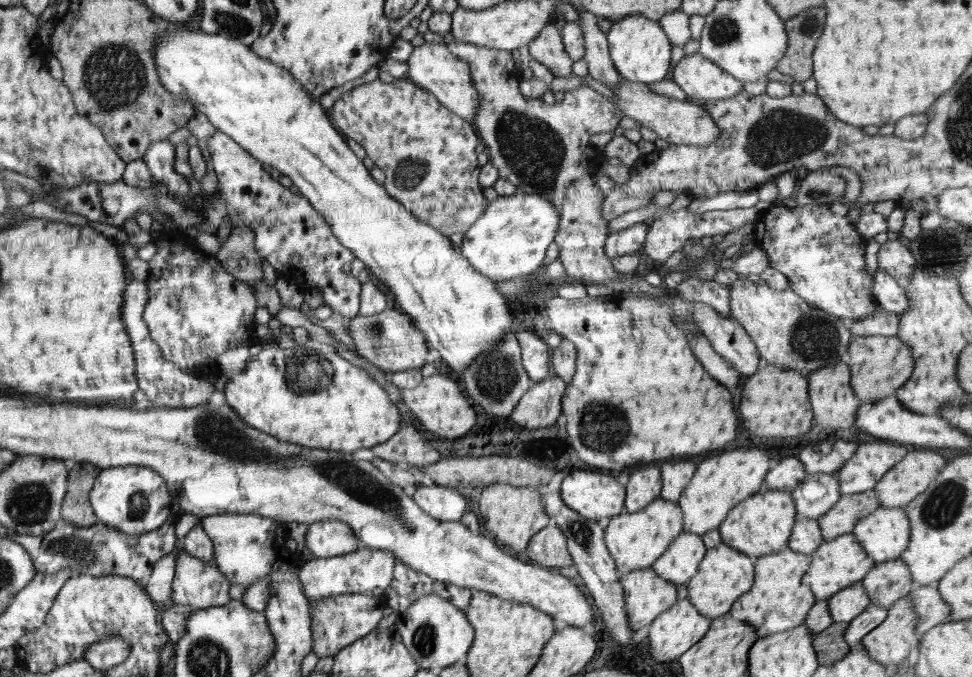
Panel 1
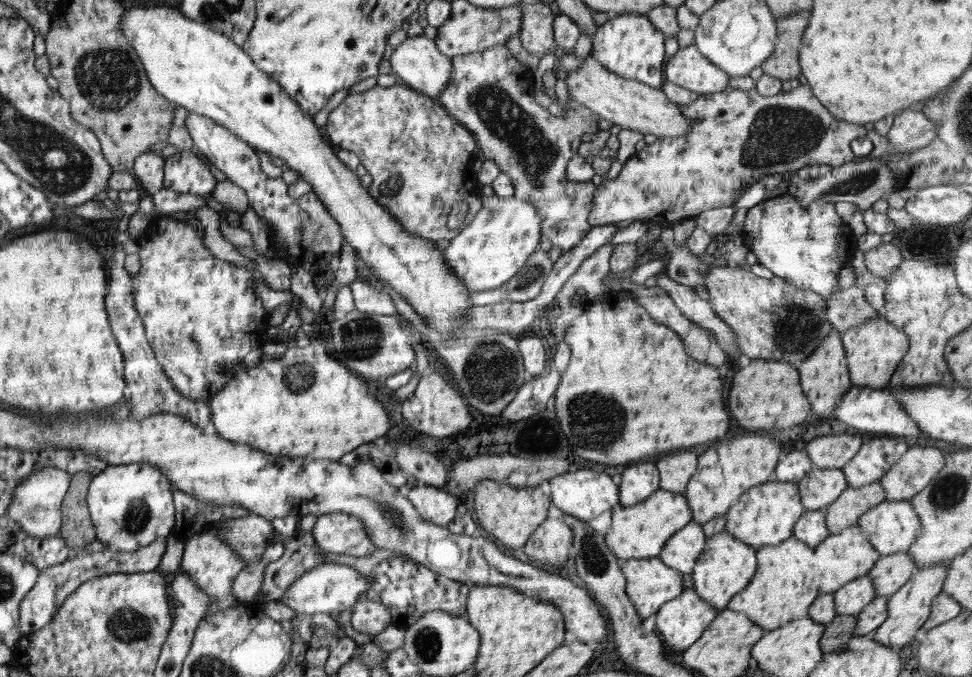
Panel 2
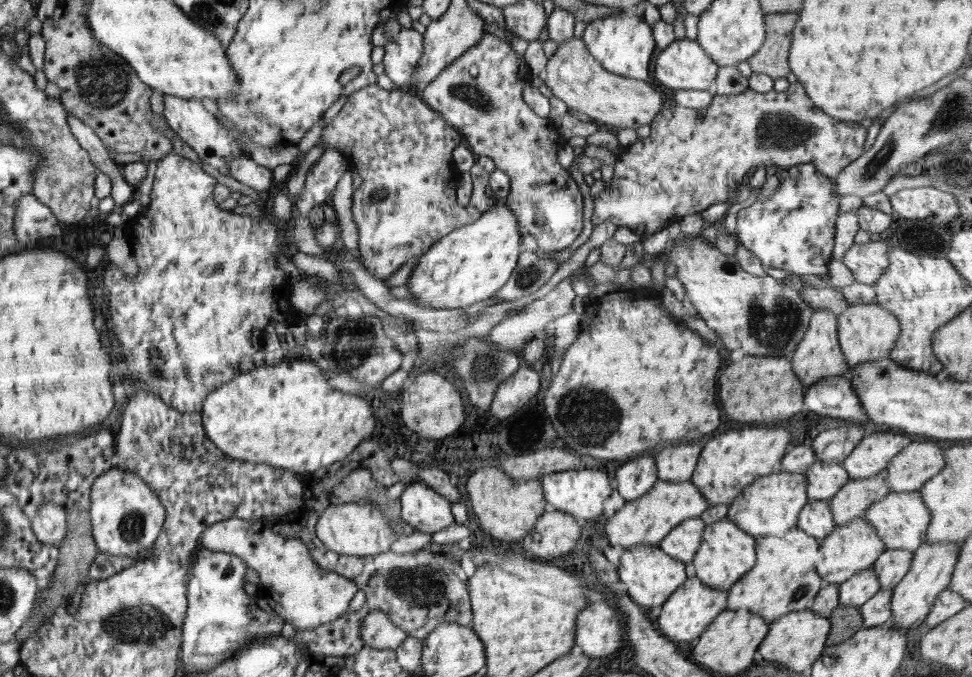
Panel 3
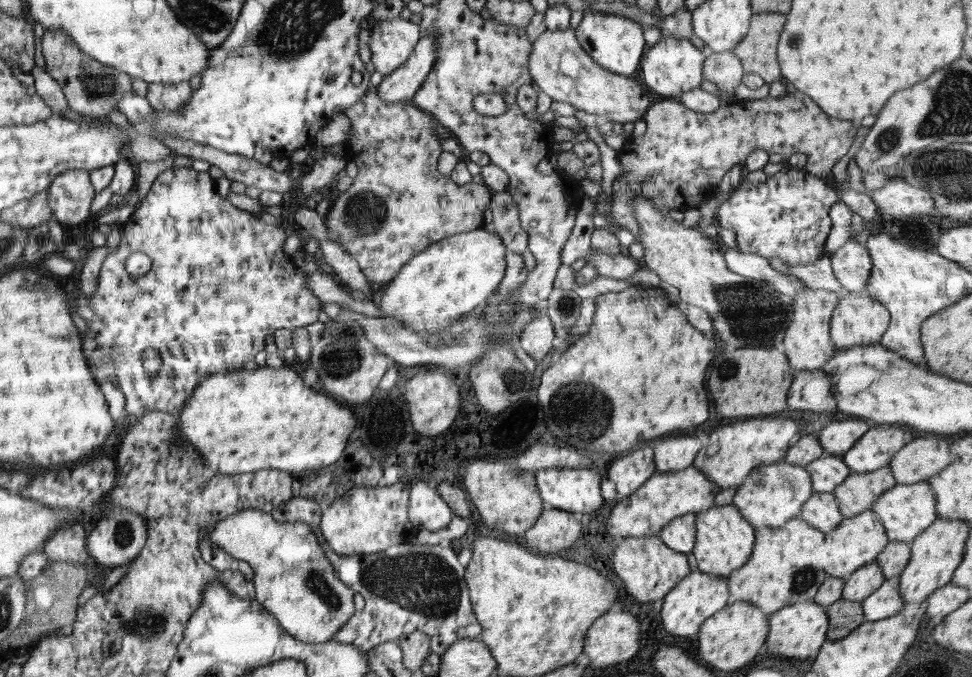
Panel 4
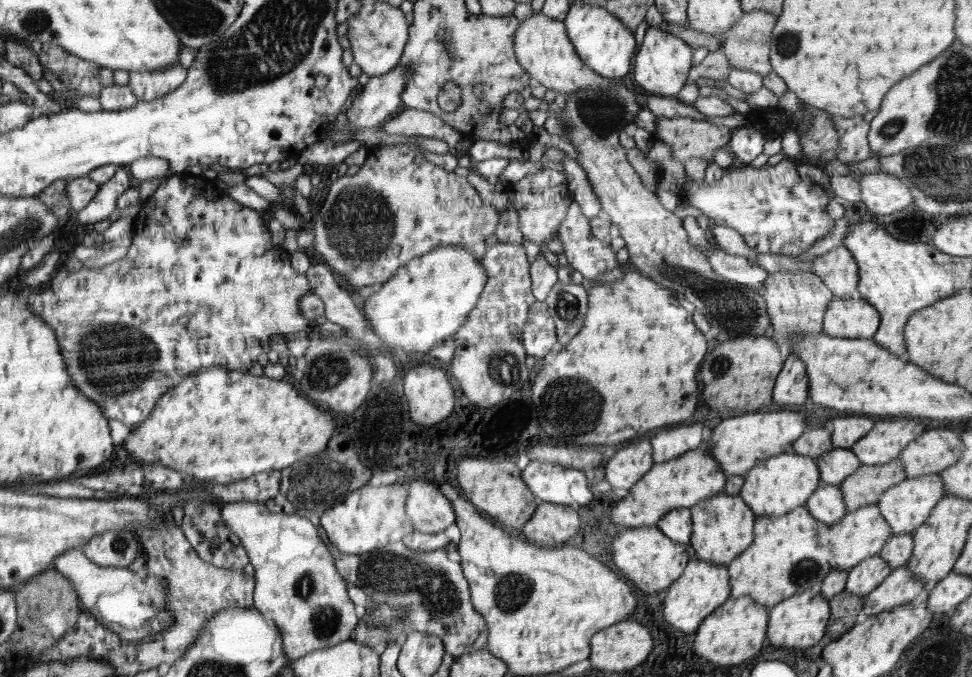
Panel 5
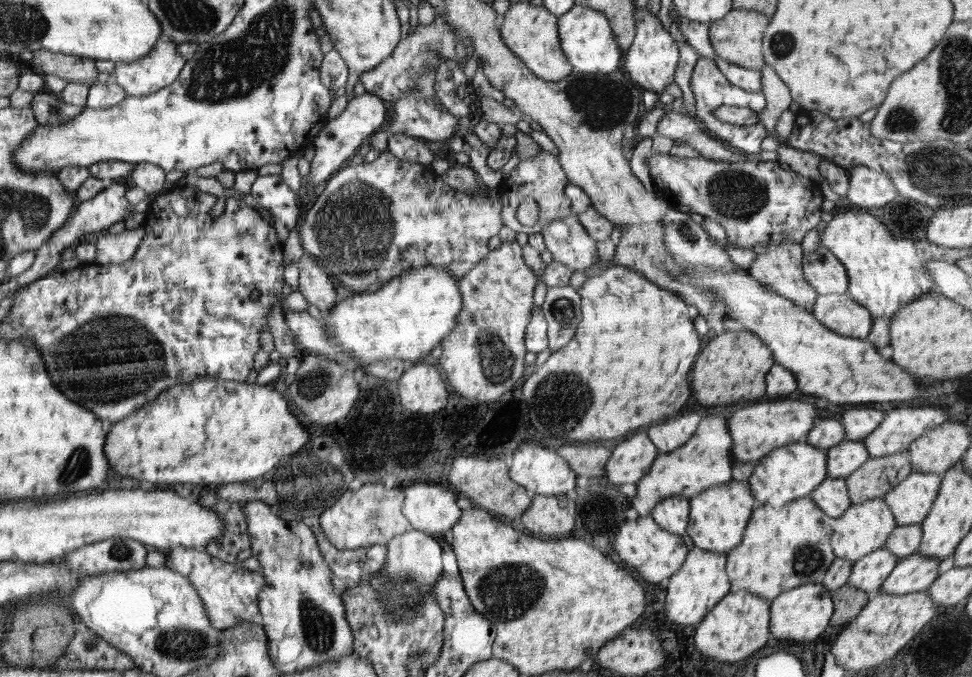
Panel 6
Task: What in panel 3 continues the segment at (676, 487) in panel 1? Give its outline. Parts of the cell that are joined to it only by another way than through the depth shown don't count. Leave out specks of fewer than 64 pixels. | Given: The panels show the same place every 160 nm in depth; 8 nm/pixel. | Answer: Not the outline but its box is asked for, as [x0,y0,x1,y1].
[653,444,703,482]

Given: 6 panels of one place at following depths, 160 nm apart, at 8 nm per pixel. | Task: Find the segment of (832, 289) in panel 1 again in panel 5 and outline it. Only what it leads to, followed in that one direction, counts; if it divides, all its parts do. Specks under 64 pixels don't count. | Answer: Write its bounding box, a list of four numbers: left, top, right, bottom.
[678,156,835,256]

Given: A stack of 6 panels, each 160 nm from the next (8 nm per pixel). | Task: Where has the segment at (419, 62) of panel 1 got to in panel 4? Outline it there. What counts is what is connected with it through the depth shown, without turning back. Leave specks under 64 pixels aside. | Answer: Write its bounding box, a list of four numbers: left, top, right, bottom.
[369,17,420,74]

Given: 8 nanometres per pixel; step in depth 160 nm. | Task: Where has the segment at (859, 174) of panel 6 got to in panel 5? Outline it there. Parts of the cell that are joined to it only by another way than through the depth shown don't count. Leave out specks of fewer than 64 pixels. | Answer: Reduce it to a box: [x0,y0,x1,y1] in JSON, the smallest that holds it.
[859,169,914,214]

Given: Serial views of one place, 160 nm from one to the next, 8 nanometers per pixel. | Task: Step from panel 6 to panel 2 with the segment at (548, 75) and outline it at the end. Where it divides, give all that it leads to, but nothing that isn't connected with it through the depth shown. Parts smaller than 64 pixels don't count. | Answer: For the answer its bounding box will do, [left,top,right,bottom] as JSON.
[564,56,696,137]

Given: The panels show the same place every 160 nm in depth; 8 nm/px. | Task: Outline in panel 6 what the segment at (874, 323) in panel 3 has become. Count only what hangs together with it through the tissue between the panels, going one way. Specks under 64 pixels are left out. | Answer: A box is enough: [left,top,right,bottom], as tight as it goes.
[811,292,871,339]

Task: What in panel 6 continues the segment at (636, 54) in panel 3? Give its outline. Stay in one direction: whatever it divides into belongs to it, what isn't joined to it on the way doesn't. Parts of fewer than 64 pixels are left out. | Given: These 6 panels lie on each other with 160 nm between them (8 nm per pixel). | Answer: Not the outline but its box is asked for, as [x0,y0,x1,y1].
[557,5,621,74]

